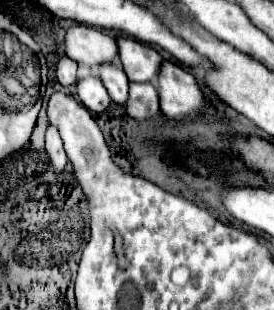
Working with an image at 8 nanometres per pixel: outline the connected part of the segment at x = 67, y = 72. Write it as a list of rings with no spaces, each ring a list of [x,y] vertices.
[[[62,56],[56,64],[56,78],[62,86],[76,84],[76,62],[70,60],[68,56]]]

